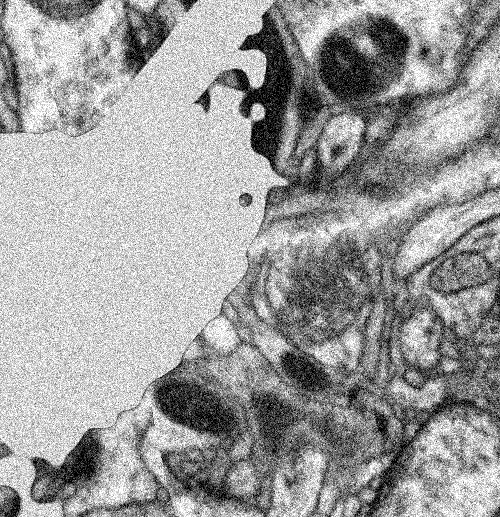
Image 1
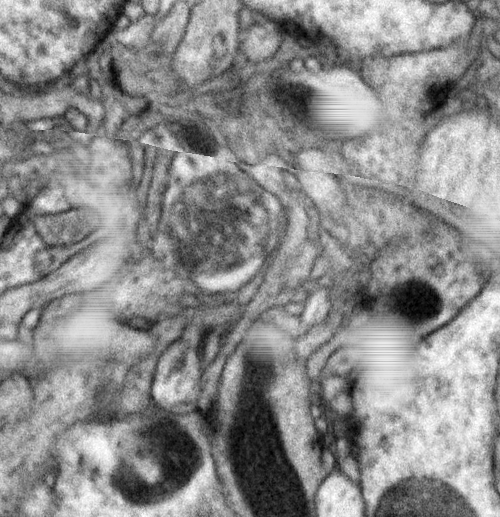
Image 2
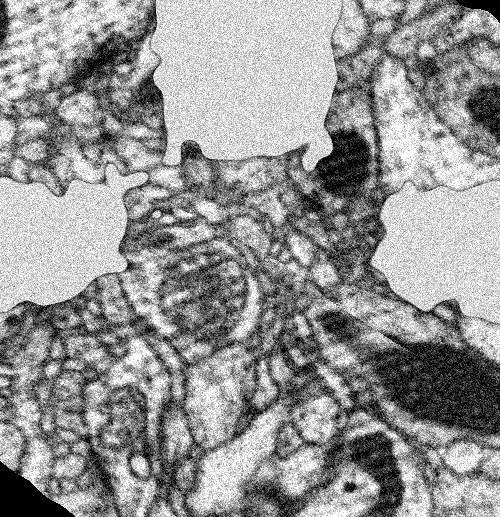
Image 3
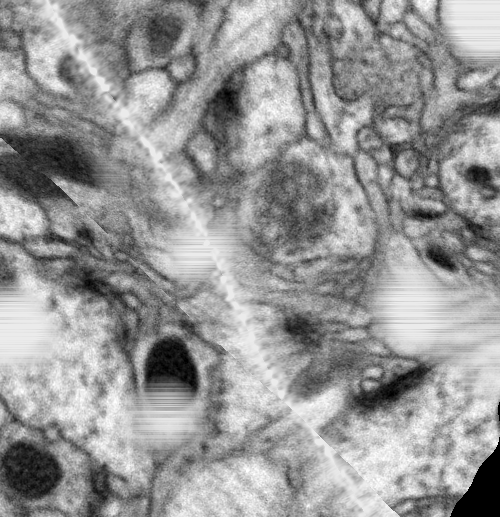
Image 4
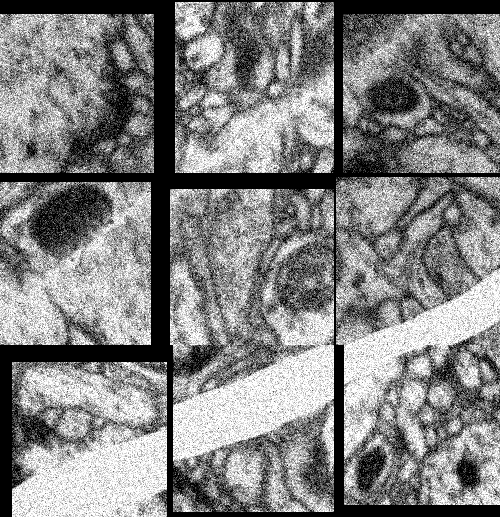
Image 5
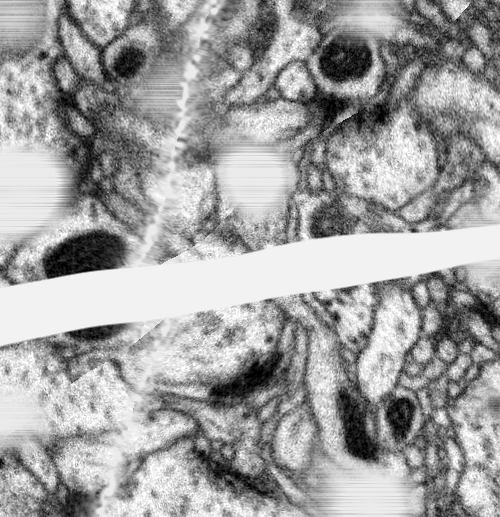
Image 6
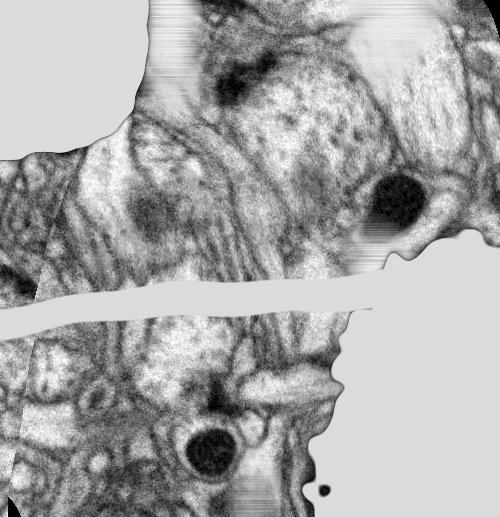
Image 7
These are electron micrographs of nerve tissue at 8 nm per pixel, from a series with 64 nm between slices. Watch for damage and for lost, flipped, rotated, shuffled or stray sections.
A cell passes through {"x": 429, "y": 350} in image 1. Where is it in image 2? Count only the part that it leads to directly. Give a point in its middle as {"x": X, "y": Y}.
{"x": 109, "y": 165}

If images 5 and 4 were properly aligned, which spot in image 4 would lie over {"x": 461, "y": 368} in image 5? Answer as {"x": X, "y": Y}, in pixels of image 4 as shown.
{"x": 397, "y": 136}

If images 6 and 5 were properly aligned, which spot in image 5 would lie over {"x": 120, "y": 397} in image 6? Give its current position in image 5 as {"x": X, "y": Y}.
{"x": 52, "y": 320}

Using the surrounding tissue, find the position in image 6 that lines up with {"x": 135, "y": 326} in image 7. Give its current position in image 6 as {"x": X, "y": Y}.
{"x": 416, "y": 211}

